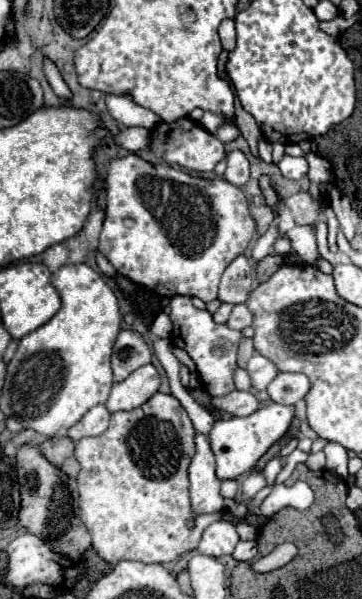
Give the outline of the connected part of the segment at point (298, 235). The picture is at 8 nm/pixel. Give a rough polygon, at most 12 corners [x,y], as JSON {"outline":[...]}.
{"outline":[[297,225],[283,235],[303,263],[317,263],[315,231]]}

